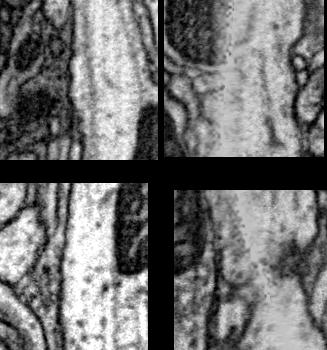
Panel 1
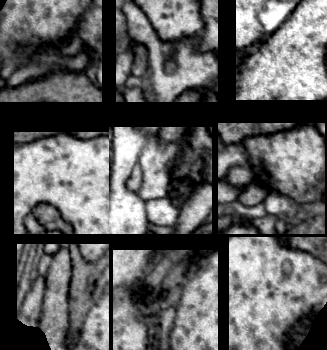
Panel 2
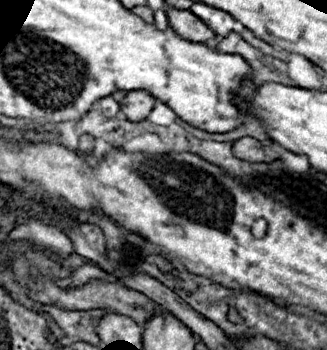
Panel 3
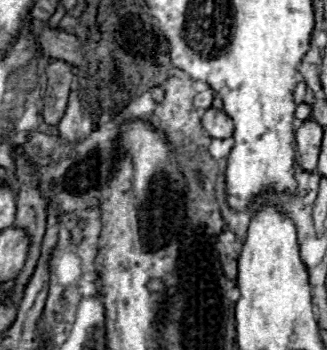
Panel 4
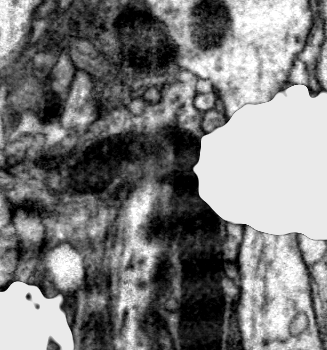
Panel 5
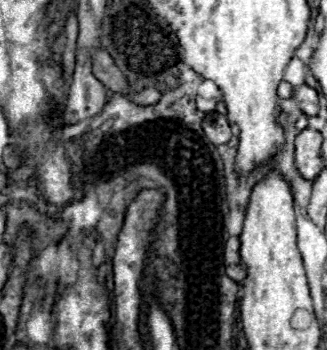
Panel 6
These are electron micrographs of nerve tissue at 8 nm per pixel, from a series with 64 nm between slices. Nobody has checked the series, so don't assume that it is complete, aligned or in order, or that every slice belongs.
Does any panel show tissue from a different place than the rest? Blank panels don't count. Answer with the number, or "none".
2

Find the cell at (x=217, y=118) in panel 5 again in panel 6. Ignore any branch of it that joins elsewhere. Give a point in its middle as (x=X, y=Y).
(x=219, y=131)

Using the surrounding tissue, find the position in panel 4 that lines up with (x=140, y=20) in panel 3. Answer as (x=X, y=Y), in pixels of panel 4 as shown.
(x=294, y=89)

